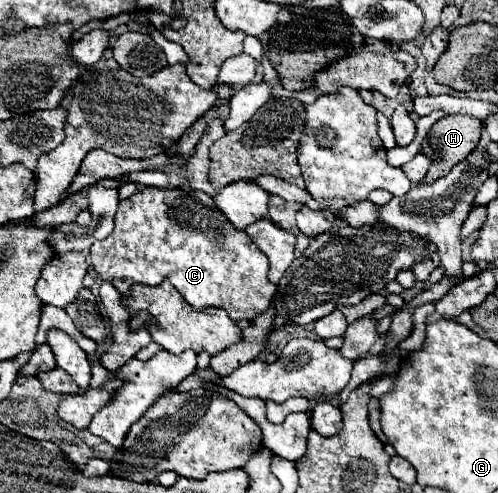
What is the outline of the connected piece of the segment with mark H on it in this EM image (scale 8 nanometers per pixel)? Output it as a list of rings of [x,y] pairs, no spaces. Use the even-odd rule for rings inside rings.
[[[452,114],[426,134],[422,142],[422,152],[434,160],[424,182],[434,182],[440,176],[446,176],[458,162],[462,162],[480,142],[482,120],[464,114]]]

